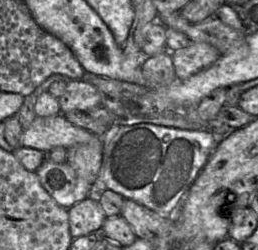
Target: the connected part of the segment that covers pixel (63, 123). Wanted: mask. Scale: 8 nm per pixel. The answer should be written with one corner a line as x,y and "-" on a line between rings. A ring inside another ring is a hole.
63,114
50,117
39,117
23,130
21,145
46,152
54,147
66,149
83,143
89,143
97,135
75,126

